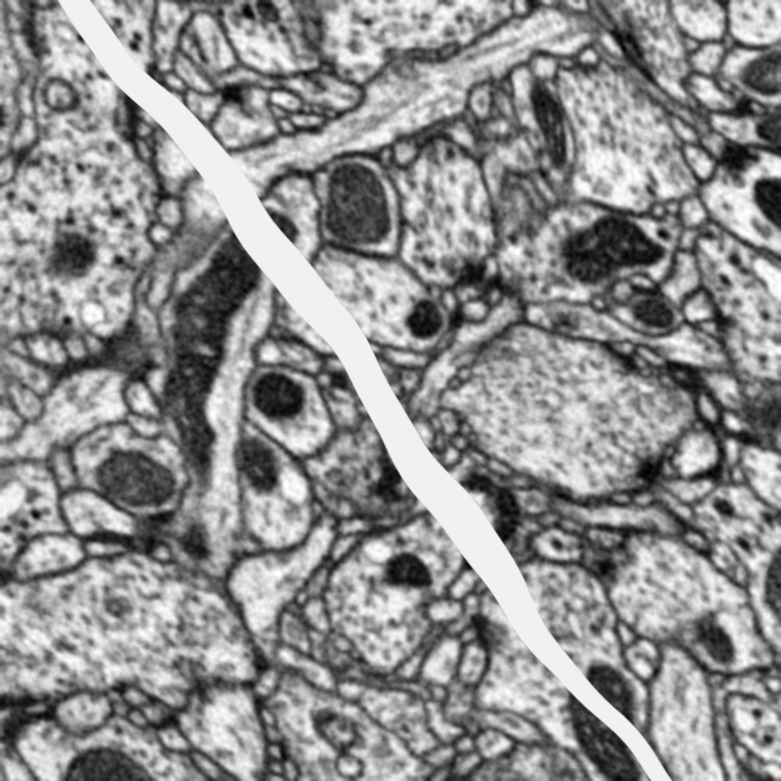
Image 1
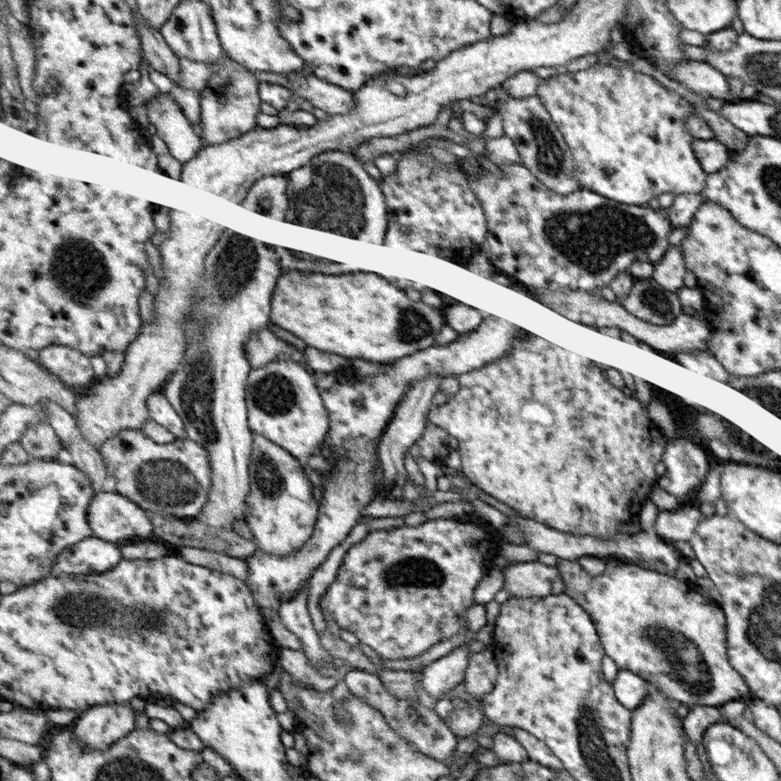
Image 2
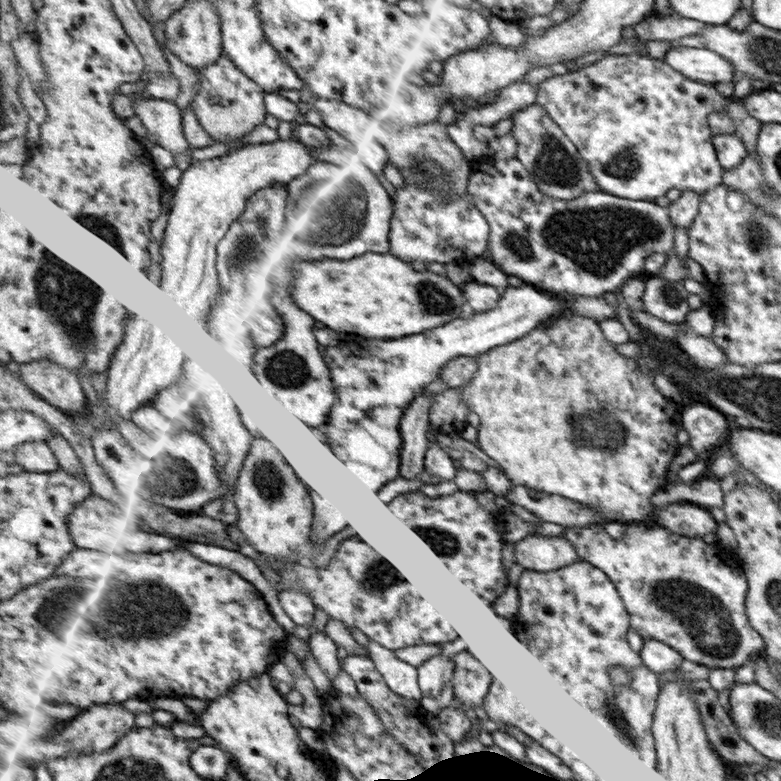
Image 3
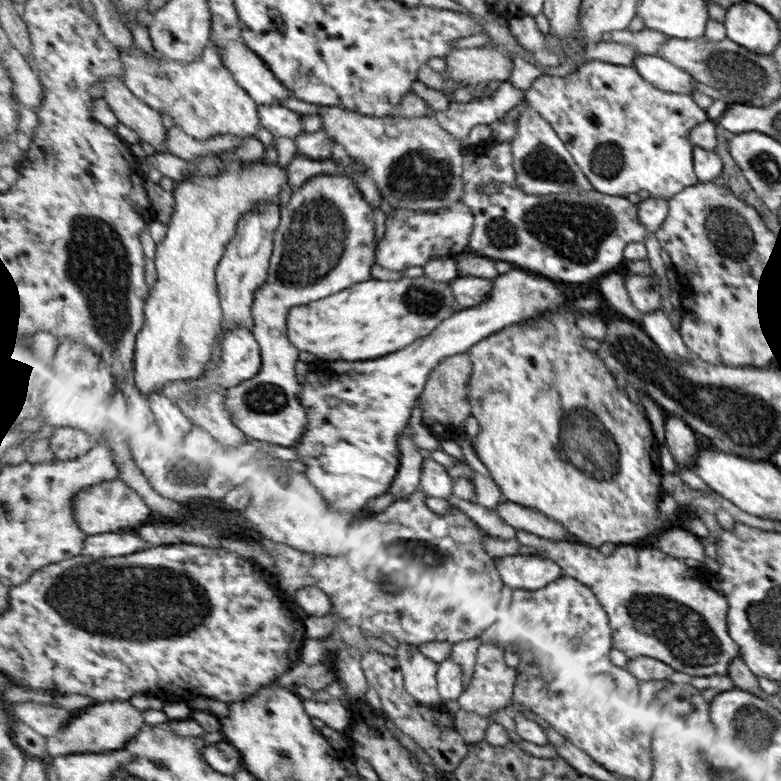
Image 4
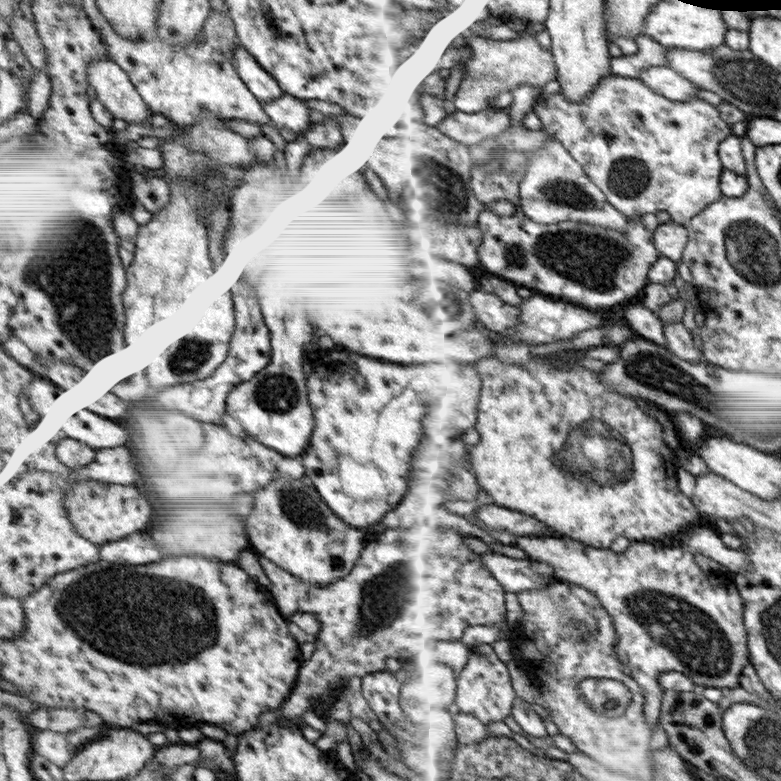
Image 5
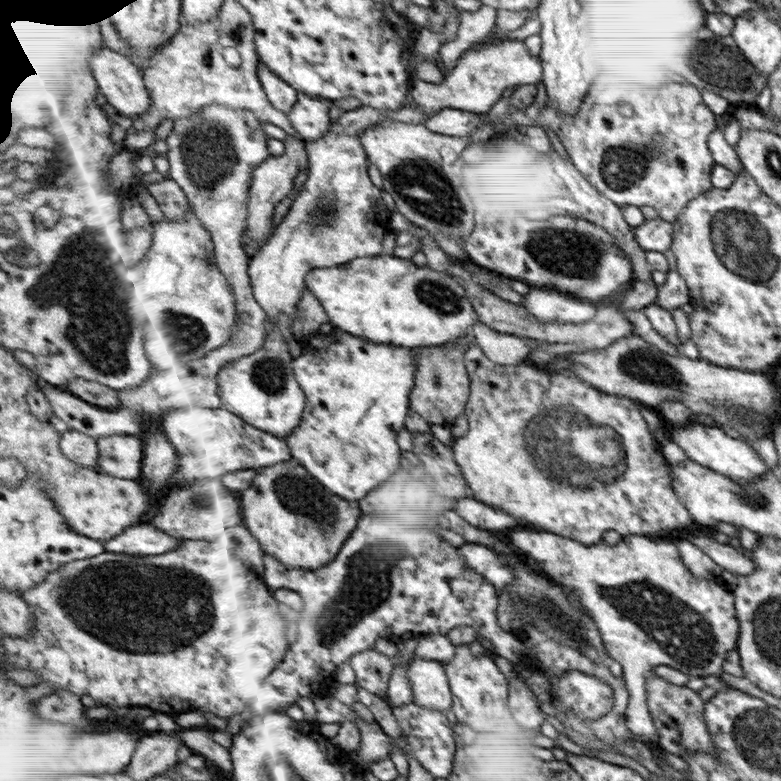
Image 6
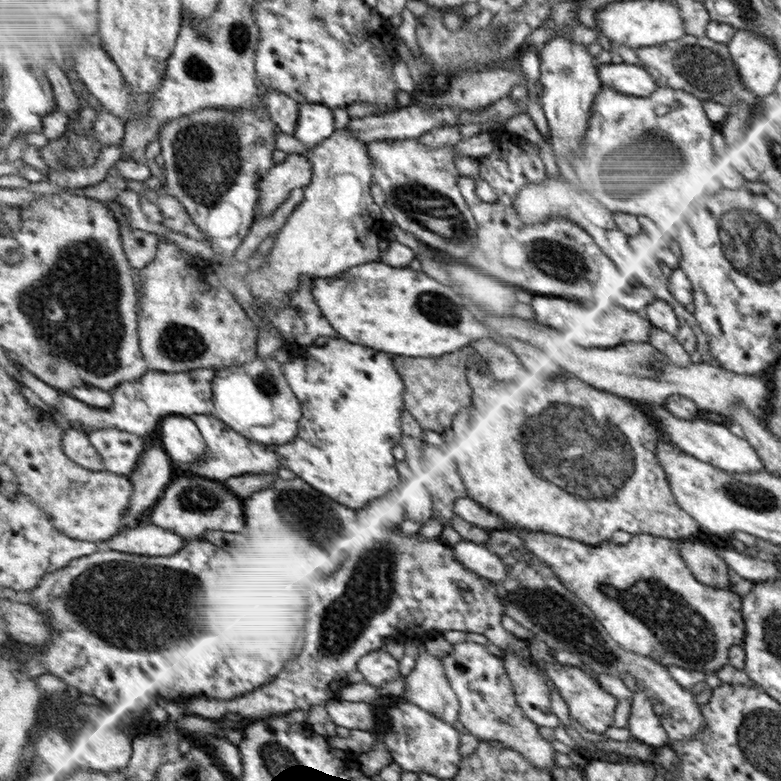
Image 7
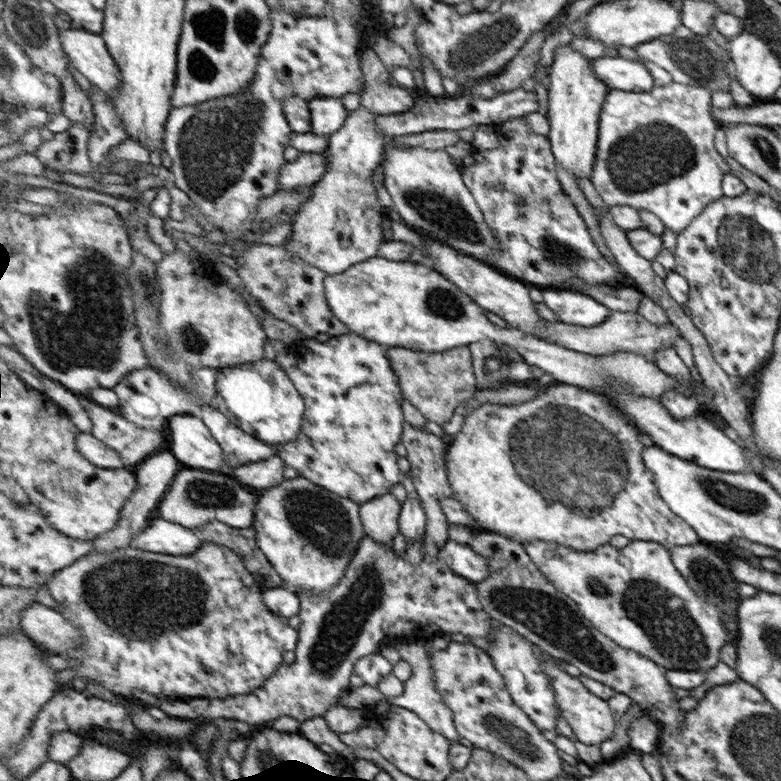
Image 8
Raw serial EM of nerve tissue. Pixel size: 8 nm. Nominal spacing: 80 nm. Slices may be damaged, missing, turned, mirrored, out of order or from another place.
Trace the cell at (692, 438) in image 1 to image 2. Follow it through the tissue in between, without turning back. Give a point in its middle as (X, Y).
(685, 466)

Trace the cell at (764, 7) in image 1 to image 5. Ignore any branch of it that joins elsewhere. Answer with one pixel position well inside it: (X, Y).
(771, 41)

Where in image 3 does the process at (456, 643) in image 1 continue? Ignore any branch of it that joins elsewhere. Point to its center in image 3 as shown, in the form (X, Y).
(435, 674)

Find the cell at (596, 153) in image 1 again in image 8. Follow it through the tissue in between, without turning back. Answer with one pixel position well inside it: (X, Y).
(656, 153)

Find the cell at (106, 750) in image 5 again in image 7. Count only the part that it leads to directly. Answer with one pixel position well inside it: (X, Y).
(98, 749)

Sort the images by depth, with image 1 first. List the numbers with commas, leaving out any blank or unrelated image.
1, 2, 3, 4, 5, 6, 7, 8

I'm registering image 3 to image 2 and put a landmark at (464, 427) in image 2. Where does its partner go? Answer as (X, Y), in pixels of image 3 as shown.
(479, 403)

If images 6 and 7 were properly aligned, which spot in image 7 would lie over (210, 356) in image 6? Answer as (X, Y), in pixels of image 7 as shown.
(207, 365)

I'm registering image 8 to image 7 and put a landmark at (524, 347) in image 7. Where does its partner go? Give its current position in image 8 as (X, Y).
(528, 342)

